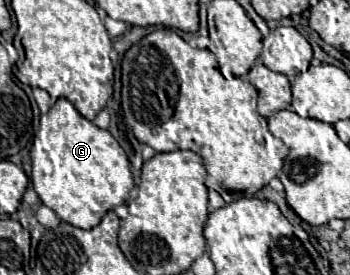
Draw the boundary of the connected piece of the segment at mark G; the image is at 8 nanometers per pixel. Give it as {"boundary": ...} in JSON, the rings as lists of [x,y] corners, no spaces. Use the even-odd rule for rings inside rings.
{"boundary":[[[59,98],[53,104],[53,108],[41,118],[41,126],[39,126],[39,132],[35,134],[30,155],[32,172],[29,178],[35,192],[39,194],[41,202],[45,206],[49,206],[51,210],[55,210],[55,214],[63,222],[69,222],[83,230],[97,226],[105,212],[113,210],[119,204],[125,204],[135,186],[127,154],[119,146],[119,142],[107,130],[101,130],[93,122],[83,118],[75,110],[75,106],[65,98]]]}

